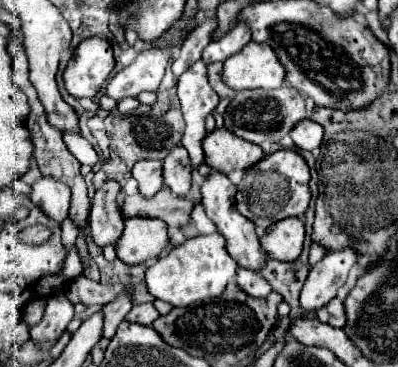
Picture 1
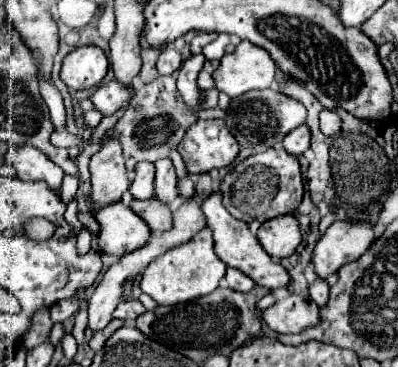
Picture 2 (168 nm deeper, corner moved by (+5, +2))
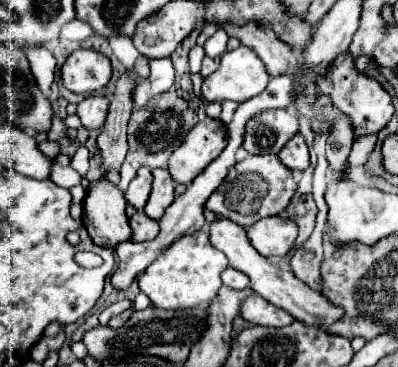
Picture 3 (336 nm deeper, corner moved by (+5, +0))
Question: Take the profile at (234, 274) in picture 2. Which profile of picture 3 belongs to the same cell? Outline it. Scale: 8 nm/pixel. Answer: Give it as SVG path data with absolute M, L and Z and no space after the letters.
M227 268L223 274L221 274L221 280L227 288L233 288L233 290L243 290L249 286L249 278L245 278L241 272L237 272L235 268Z

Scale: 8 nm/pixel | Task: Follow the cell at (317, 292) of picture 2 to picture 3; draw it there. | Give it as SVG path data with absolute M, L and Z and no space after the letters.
M319 218L317 226L315 226L315 230L311 234L311 238L291 258L293 274L299 280L303 280L315 292L321 292L321 288L323 288L323 278L321 278L323 226L325 226L325 218Z

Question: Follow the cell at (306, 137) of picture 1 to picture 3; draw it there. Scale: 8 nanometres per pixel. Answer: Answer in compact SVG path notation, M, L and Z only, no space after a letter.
M295 134L279 152L279 158L291 170L305 170L309 166L309 148L301 134Z

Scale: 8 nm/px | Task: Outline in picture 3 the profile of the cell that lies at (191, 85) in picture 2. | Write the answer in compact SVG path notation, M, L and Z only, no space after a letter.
M193 46L191 54L189 54L189 66L191 66L191 74L197 74L201 70L201 62L205 58L205 52L201 46Z

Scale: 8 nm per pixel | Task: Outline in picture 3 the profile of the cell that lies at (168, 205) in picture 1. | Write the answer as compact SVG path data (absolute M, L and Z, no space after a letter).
M137 210L131 216L131 228L133 228L133 240L141 242L141 240L153 240L157 236L159 222L155 218L149 218L143 210Z

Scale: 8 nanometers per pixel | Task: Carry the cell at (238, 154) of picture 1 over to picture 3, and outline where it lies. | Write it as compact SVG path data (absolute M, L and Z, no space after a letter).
M205 118L189 130L183 144L169 158L169 172L179 184L191 184L225 148L227 132L221 120Z

